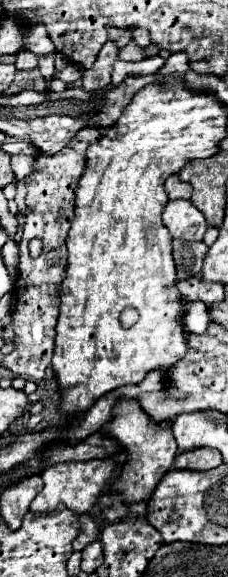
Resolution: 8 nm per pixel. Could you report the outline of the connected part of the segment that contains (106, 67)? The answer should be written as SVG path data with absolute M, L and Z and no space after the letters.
M107 42L103 46L93 68L85 70L85 74L83 74L83 90L99 92L99 90L107 90L111 86L111 72L113 72L113 62L117 60L117 52L119 52L119 48L115 42Z

